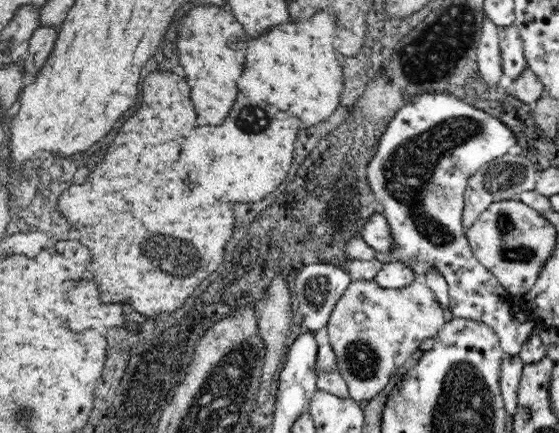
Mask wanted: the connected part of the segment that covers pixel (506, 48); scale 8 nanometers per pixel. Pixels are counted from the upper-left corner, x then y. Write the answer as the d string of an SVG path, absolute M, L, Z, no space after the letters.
M514 25L508 28L500 28L499 44L503 58L503 74L514 81L527 68L527 61L523 54L523 43L518 29Z

